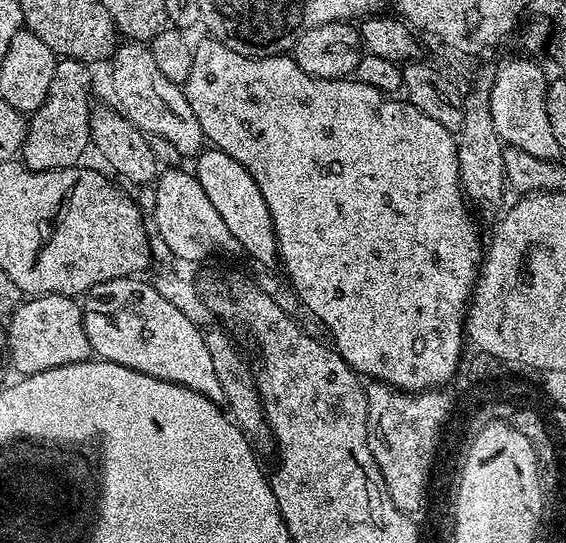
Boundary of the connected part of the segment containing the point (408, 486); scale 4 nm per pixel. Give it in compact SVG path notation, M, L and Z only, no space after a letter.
M371 382L365 388L367 394L367 445L369 454L373 454L373 462L377 462L377 470L381 470L381 478L387 487L389 498L403 507L415 507L419 496L422 496L423 481L426 479L427 464L430 464L431 445L434 441L435 424L444 413L444 401L441 396L424 396L420 400L401 400L387 385Z

